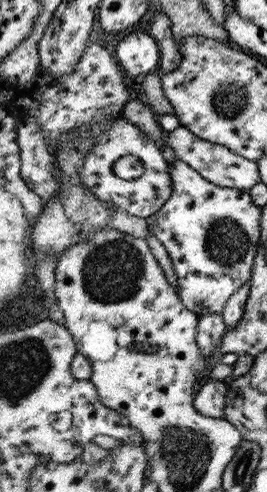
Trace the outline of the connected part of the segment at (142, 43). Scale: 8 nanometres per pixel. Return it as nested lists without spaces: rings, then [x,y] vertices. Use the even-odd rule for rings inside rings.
[[[141,28],[130,32],[116,48],[117,59],[132,78],[156,71],[162,63],[158,41]]]

